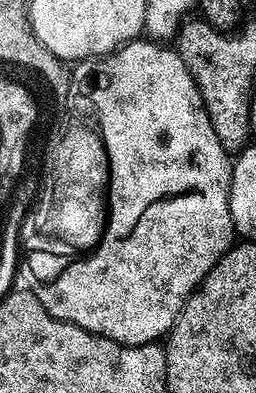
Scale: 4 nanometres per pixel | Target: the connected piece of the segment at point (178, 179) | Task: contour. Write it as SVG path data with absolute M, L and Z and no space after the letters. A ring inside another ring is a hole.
M141 37L125 43L123 47L112 52L111 55L97 57L91 61L80 61L75 64L74 75L80 78L82 86L88 90L92 103L96 106L95 122L104 126L103 135L108 135L108 148L112 151L112 227L108 227L108 239L104 239L104 247L88 259L88 263L76 263L60 283L52 283L52 287L31 289L34 297L42 301L42 305L54 317L67 323L78 325L95 335L113 339L124 343L128 347L137 347L143 343L154 343L163 340L176 324L180 310L184 308L185 301L192 296L193 291L214 269L214 265L222 256L234 246L234 228L230 217L230 181L232 180L232 164L229 152L222 149L222 141L214 133L214 125L210 125L210 117L204 108L202 97L182 61L179 50L168 48L156 41L149 41Z

